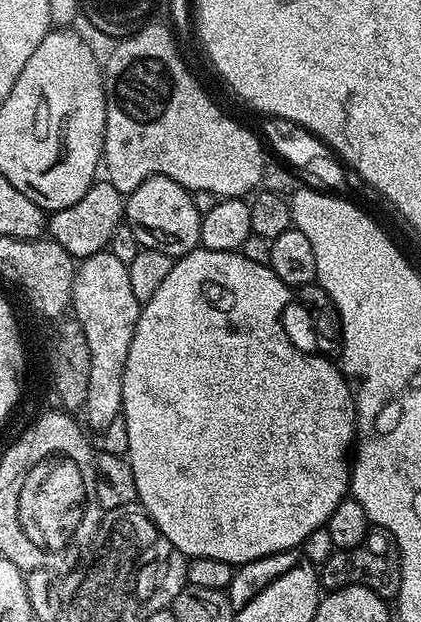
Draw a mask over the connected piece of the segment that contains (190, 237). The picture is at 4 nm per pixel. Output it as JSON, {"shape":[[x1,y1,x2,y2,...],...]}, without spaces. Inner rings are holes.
{"shape":[[151,176,125,200,125,223,137,234,140,248,161,250,176,258,200,247,199,222,201,215,193,204,192,193,164,176]]}

